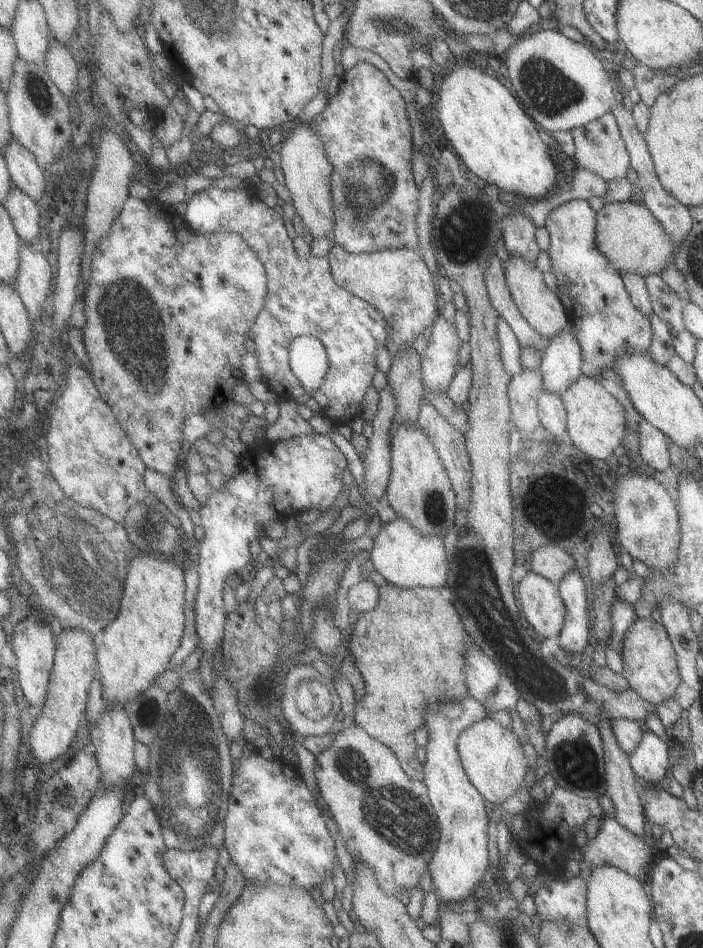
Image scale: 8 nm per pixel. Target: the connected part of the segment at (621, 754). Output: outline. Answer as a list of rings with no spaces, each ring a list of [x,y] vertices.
[[[606,715],[600,717],[596,726],[598,727],[601,739],[603,740],[603,759],[605,760],[605,794],[610,797],[614,805],[613,818],[618,821],[625,829],[636,834],[636,836],[644,838],[644,826],[646,819],[644,818],[644,808],[642,798],[640,798],[640,782],[634,774],[629,763],[629,754],[622,750],[622,747],[617,743],[611,725],[611,718]]]

